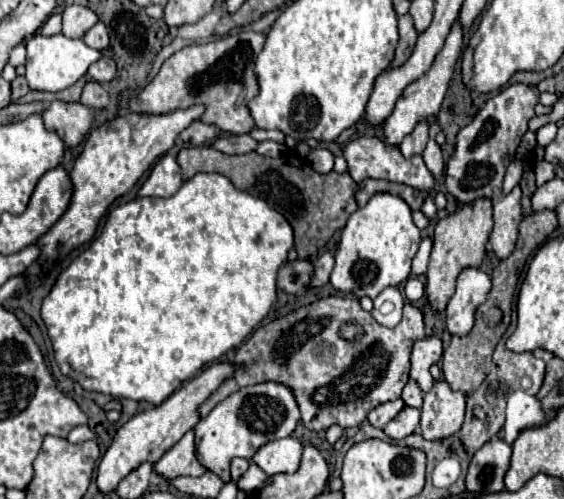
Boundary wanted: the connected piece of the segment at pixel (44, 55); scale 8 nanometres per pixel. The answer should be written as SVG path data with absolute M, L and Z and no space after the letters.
M34 34L26 40L26 80L32 90L44 90L44 92L58 92L72 84L76 84L86 72L92 62L96 62L102 54L90 46L86 46L82 40L66 38L64 34L56 36L42 36Z

